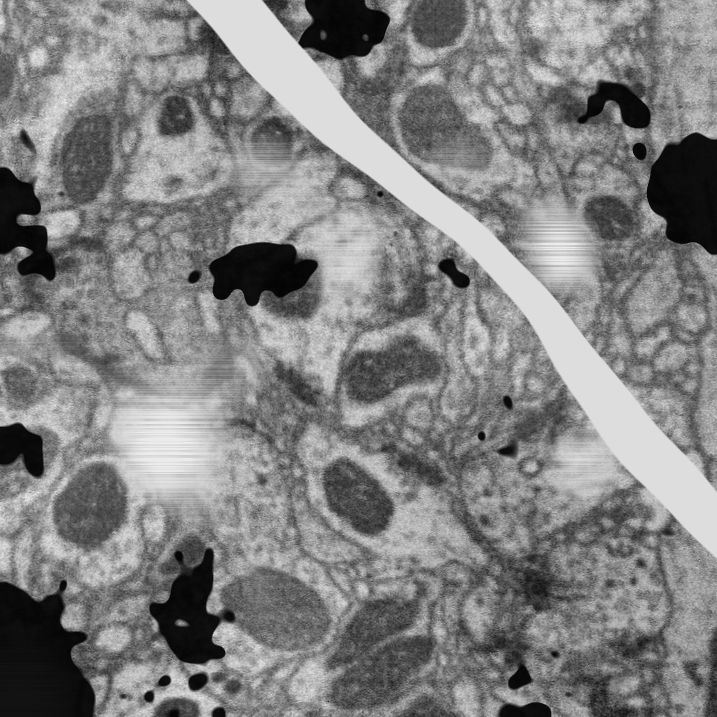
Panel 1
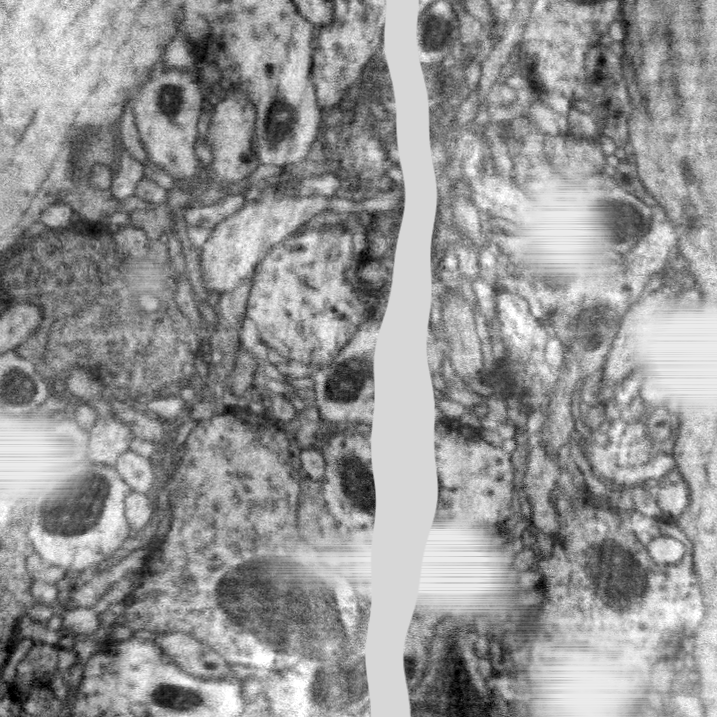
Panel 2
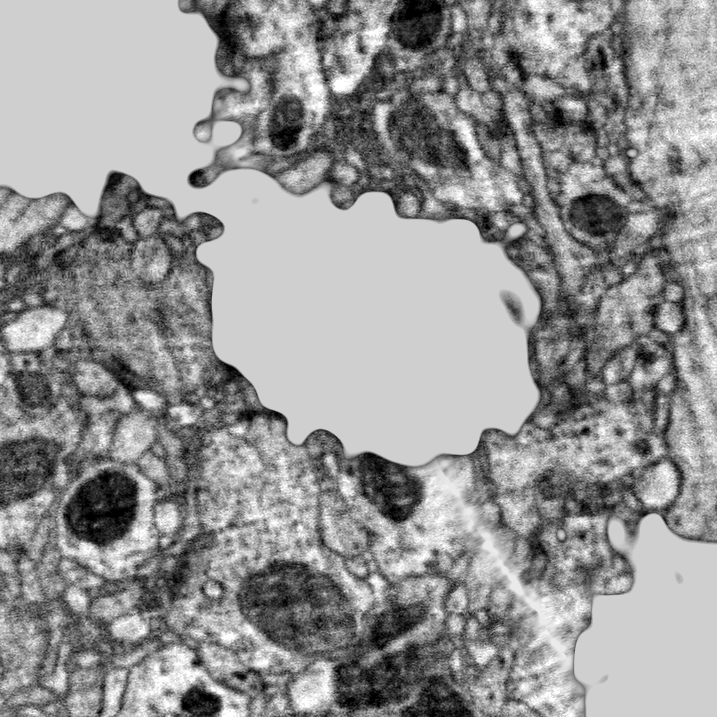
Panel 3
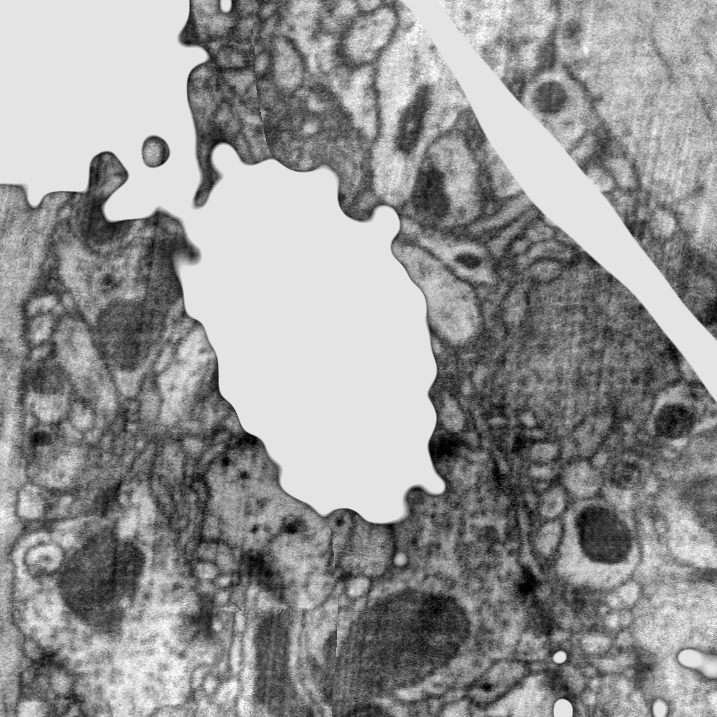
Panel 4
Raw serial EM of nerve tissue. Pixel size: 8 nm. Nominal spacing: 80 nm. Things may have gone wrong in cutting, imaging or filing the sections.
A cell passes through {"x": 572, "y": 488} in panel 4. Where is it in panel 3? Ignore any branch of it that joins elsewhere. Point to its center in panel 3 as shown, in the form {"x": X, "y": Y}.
{"x": 136, "y": 433}

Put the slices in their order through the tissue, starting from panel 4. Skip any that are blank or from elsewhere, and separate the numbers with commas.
4, 2, 3, 1

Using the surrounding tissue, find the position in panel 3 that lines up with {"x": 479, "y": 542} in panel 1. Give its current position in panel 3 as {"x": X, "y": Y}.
{"x": 494, "y": 516}

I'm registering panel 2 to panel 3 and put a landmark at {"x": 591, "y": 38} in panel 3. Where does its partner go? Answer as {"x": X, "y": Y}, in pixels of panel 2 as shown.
{"x": 600, "y": 46}

